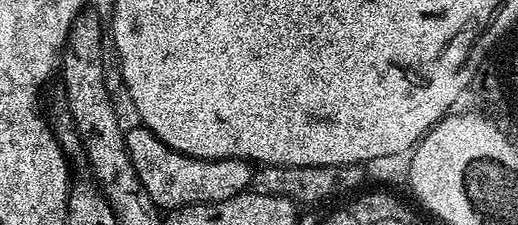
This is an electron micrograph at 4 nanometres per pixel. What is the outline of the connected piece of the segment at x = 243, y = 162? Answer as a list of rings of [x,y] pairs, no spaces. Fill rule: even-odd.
[[[146,126],[128,127],[124,140],[134,161],[134,173],[157,208],[175,209],[191,203],[217,203],[240,195],[252,182],[253,164],[247,159],[195,159],[172,151]]]

